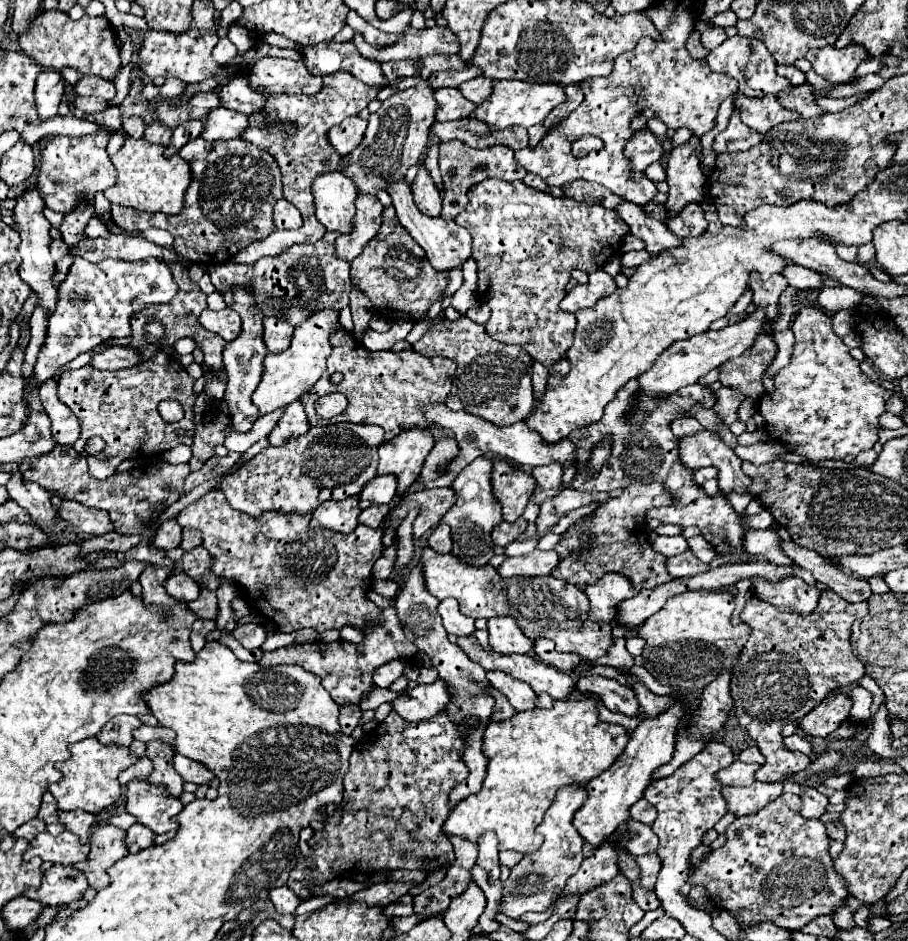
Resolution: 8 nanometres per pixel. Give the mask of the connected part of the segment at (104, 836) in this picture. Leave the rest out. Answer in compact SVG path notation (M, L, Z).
M112 825L100 827L98 833L94 833L90 845L90 855L86 857L86 861L74 865L76 869L84 871L88 883L92 889L100 891L106 885L110 885L110 877L106 873L108 867L112 867L118 859L126 857L128 851L124 847L124 831Z

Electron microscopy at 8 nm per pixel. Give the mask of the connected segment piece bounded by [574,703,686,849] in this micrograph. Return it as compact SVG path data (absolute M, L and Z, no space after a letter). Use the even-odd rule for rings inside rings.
M674 703L666 713L658 715L654 719L640 721L638 729L632 733L624 753L610 765L610 769L606 769L604 773L600 773L598 777L594 777L588 783L588 799L582 805L582 809L576 811L574 825L576 825L576 831L580 833L580 837L586 843L590 843L594 849L598 845L602 845L610 835L614 835L618 825L630 817L628 815L630 805L634 805L638 799L642 799L646 787L652 781L654 771L660 765L666 765L672 761L676 727L684 713L686 713L686 705Z

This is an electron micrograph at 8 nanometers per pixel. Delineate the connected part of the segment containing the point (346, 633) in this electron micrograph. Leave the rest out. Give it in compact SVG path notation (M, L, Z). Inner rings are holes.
M345 625L339 630L341 639L354 644L360 644L363 641L364 634L361 630Z

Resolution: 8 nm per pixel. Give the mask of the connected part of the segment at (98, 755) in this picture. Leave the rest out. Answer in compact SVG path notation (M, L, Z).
M90 737L86 741L78 741L70 745L70 761L60 763L58 769L64 775L58 783L50 785L50 793L56 799L58 809L62 811L74 811L82 809L88 813L100 813L102 809L114 805L120 797L120 783L118 783L118 773L128 769L130 765L136 763L136 757L130 755L130 751L122 745L104 745L96 737Z

